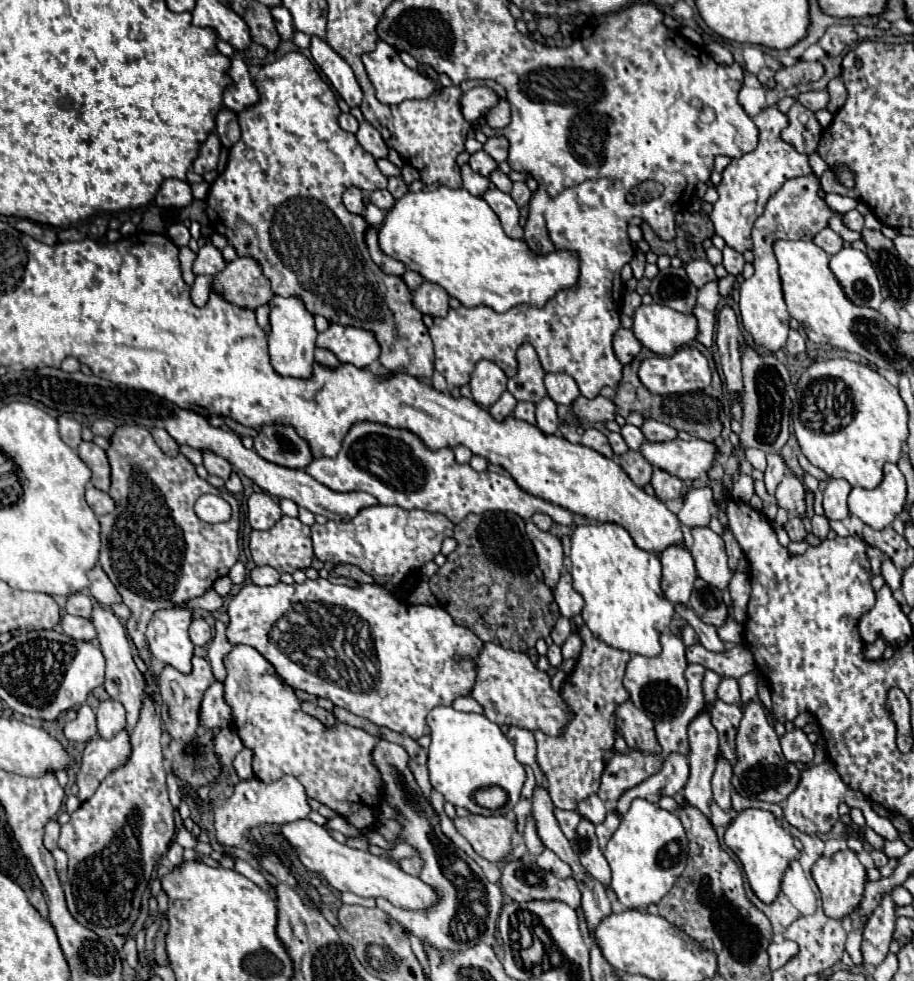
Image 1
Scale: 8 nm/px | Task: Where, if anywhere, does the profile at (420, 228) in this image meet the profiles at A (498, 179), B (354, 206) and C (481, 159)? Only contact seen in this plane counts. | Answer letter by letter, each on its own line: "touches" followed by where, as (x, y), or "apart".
A: apart
B: apart
C: apart

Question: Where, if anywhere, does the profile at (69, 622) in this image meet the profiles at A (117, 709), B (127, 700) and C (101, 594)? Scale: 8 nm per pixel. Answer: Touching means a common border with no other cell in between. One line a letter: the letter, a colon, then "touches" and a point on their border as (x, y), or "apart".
A: apart
B: touches (93, 627)
C: apart

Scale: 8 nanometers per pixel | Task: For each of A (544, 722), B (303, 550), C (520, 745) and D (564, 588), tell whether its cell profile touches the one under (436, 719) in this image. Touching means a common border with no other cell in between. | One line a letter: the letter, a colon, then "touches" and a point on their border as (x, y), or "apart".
A: touches (492, 721)
B: apart
C: touches (513, 747)
D: apart

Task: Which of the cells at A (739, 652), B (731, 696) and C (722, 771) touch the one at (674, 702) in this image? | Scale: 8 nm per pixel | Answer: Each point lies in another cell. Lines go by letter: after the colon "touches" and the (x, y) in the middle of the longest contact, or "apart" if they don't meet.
A: touches (685, 655)
B: apart
C: apart

